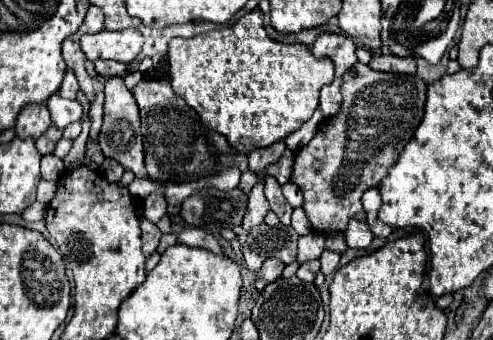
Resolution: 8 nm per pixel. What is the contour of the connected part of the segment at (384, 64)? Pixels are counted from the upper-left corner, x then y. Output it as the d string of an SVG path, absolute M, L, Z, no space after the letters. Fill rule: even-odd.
M389 54L389 56L373 56L369 66L373 70L379 70L379 72L415 74L415 58L413 56L407 56L407 58L397 58L393 54Z

